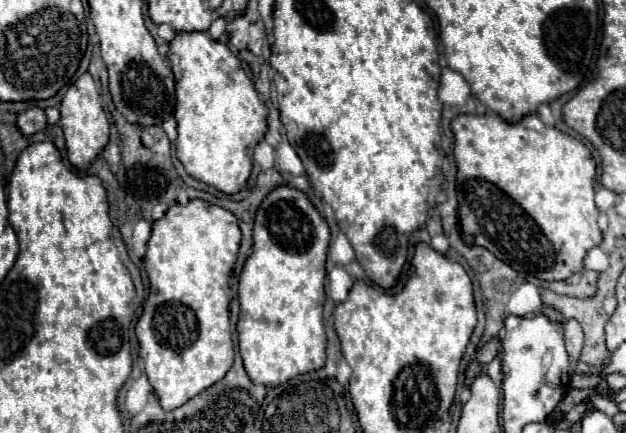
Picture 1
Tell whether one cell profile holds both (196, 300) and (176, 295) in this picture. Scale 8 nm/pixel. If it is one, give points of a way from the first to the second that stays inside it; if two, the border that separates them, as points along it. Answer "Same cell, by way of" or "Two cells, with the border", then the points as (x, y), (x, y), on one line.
Same cell, by way of (191, 287)

